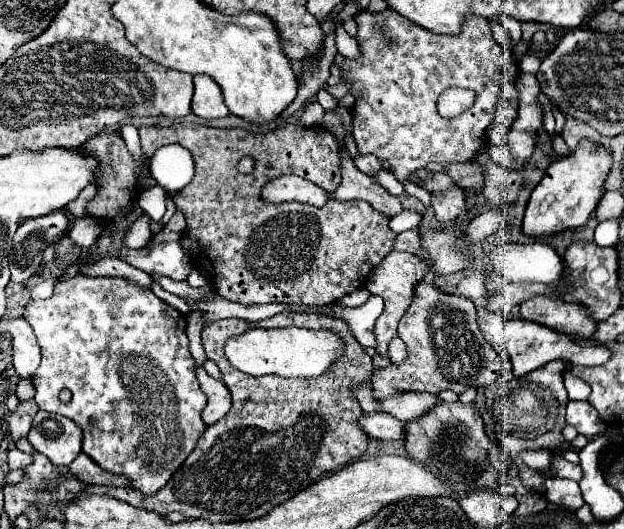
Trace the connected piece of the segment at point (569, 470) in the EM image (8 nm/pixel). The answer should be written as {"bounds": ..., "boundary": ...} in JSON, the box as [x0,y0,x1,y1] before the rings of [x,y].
{"bounds":[545,451,583,481],"boundary":[[[561,451],[557,453],[549,453],[549,465],[545,467],[545,473],[549,473],[551,477],[561,477],[561,479],[573,479],[573,481],[581,481],[583,471],[579,465],[569,463]]]}

